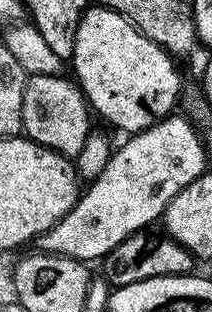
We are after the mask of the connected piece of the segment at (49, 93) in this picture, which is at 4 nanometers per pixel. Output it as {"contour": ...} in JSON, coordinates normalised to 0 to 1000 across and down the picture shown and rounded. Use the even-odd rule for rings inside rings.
{"contour":[[[278,240],[127,247],[104,301],[104,423],[127,446],[208,474],[354,506],[406,462],[425,426],[425,346],[396,317],[396,298],[325,269]]]}

